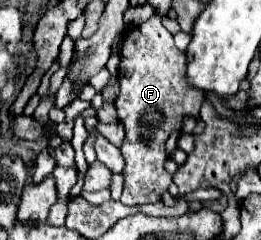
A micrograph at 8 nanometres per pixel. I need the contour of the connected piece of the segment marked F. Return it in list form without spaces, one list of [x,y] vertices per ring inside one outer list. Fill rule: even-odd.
[[[153,16],[139,26],[131,26],[123,38],[119,68],[121,92],[115,100],[115,108],[127,132],[121,146],[127,162],[123,172],[125,188],[121,202],[127,206],[161,200],[161,194],[171,184],[171,174],[165,172],[163,162],[171,158],[177,148],[183,118],[199,116],[205,96],[201,90],[187,86],[185,64],[185,54],[177,50],[171,32],[161,24],[159,16]]]

